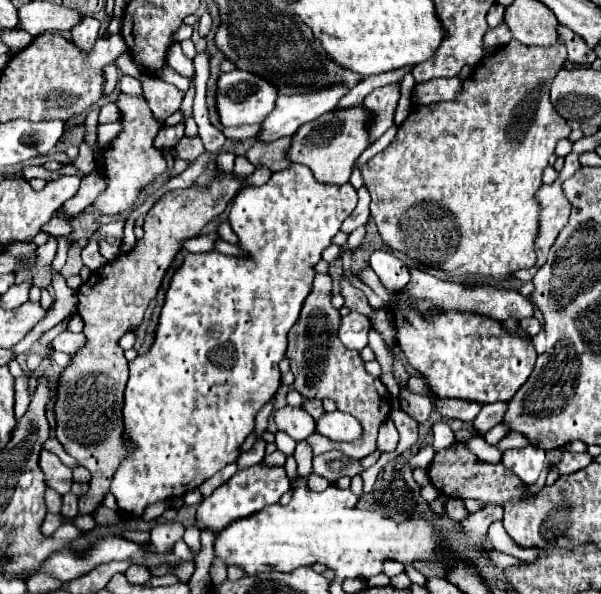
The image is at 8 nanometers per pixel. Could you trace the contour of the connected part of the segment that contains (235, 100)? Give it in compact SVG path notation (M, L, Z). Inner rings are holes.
M230 71L220 73L216 81L216 111L220 115L220 123L224 127L240 127L240 125L254 125L262 123L266 115L274 109L278 91L274 85L270 85L266 79L248 73L248 71Z

